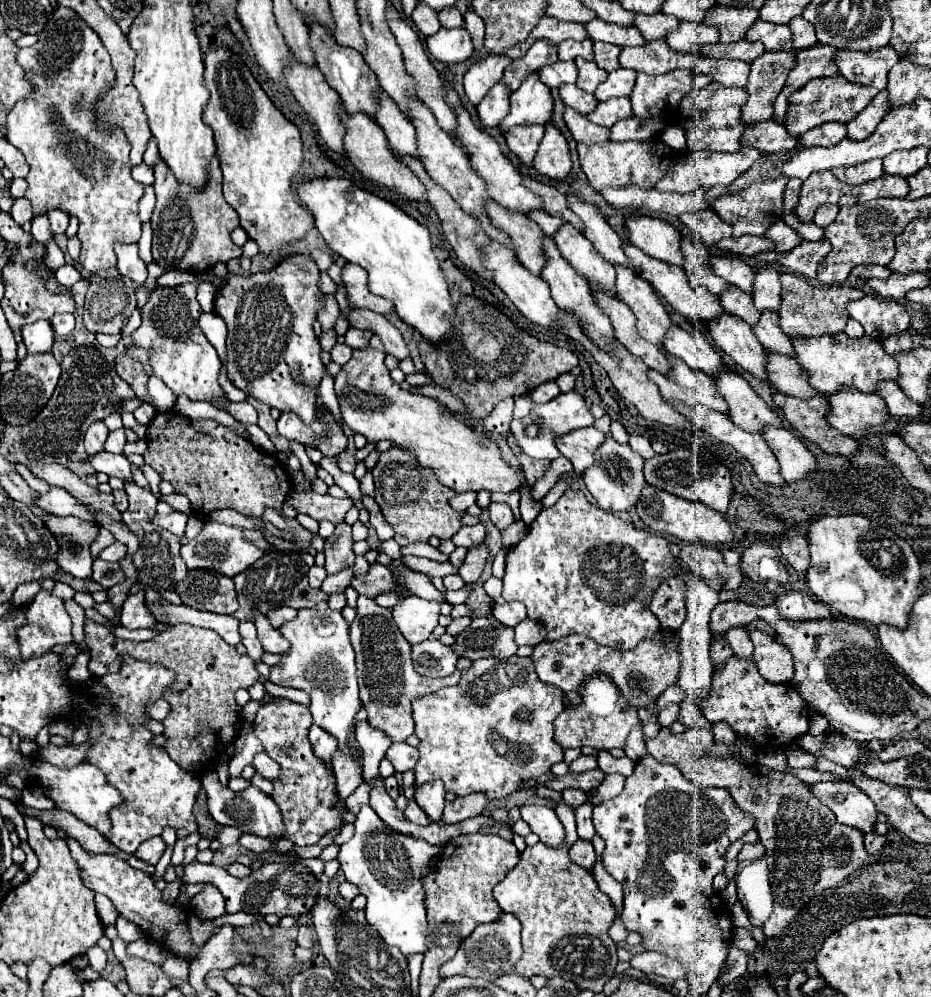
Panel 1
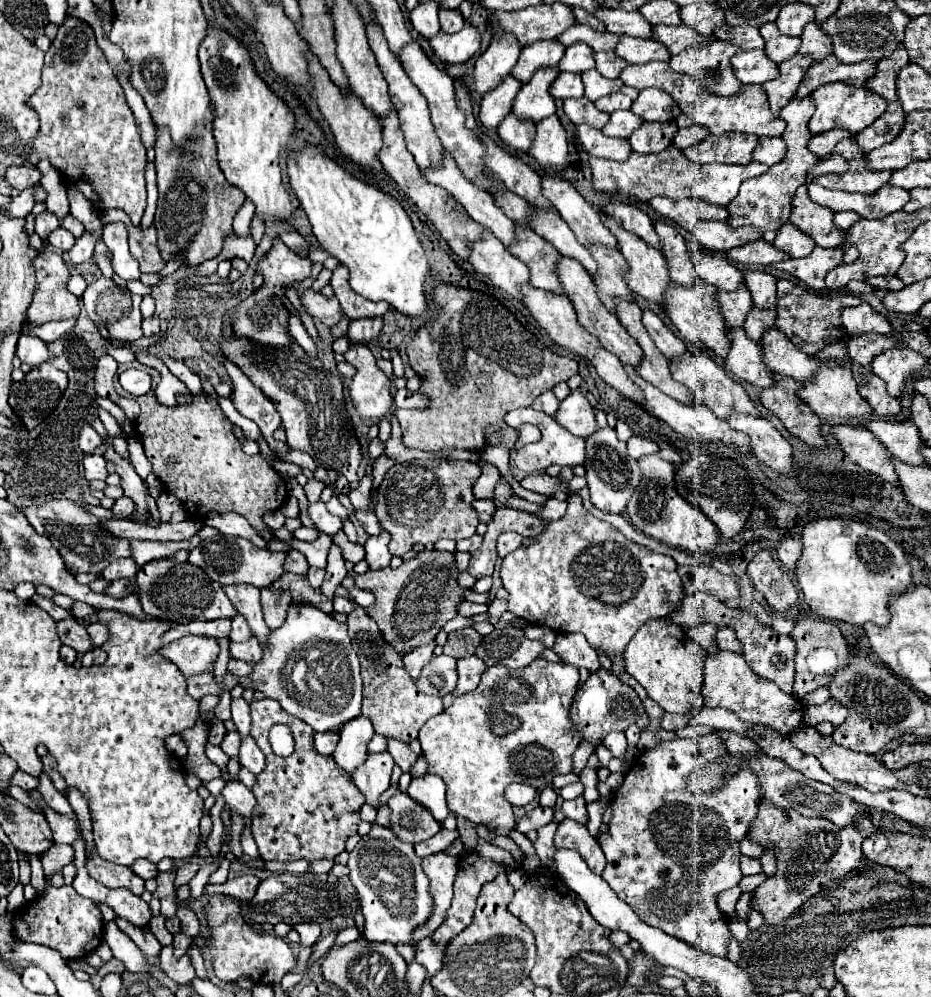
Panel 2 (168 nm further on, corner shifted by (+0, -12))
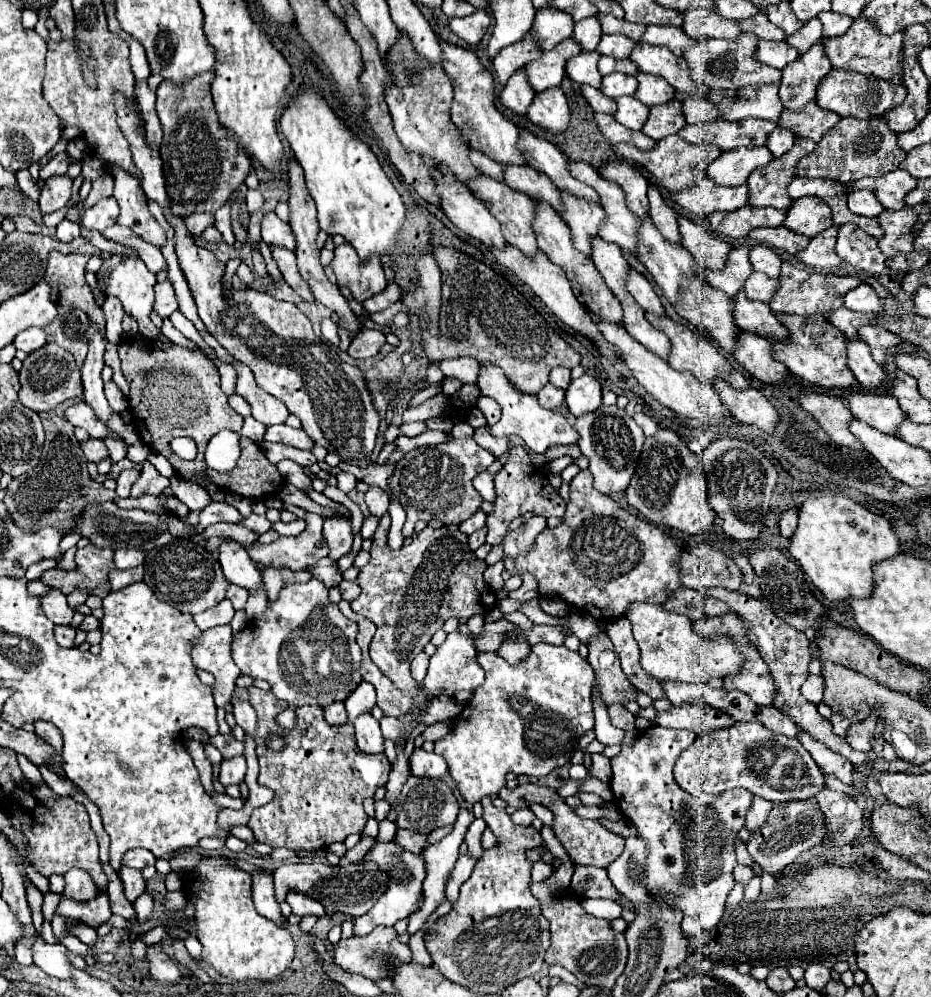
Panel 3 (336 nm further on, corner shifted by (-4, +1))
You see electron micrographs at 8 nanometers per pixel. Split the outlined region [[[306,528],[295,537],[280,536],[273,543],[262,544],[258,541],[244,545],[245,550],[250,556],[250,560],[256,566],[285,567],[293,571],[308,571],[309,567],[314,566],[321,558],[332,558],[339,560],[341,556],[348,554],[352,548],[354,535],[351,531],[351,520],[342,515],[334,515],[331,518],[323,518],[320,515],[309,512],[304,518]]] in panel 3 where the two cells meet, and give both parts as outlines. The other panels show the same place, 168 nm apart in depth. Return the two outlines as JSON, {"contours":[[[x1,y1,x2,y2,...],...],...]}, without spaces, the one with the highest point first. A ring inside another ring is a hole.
{"contours":[[[309,512,304,519,306,528,299,536,279,535,270,544,255,541,244,545,254,565,264,569,285,567,293,571,308,571,321,558,328,557,329,548,322,533,324,518]],[[342,515,324,519,322,533,329,548,328,558,337,561,350,552,354,540,351,527,351,520]]]}

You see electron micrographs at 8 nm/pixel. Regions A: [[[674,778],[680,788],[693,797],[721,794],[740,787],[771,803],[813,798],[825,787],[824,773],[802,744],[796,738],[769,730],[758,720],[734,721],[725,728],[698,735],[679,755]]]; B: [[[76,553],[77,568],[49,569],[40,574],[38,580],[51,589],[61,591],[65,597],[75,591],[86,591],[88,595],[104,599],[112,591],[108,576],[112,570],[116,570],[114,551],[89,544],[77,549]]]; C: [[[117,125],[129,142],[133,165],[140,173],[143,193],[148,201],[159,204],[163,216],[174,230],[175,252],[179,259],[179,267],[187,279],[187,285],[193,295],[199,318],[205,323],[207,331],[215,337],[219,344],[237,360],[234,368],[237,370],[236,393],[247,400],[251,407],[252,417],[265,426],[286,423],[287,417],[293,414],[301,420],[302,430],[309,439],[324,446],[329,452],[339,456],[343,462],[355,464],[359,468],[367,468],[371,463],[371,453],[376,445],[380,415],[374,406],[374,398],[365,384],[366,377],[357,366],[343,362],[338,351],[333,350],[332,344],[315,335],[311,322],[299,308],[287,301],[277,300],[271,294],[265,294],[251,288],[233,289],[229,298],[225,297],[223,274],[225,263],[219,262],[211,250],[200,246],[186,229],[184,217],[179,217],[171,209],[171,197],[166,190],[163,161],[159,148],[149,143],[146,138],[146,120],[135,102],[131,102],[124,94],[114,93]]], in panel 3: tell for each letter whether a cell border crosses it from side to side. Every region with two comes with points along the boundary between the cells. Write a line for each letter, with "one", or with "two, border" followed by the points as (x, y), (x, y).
A: one
B: one
C: two, border (237, 362), (242, 362), (252, 373), (256, 385), (277, 397), (290, 413)

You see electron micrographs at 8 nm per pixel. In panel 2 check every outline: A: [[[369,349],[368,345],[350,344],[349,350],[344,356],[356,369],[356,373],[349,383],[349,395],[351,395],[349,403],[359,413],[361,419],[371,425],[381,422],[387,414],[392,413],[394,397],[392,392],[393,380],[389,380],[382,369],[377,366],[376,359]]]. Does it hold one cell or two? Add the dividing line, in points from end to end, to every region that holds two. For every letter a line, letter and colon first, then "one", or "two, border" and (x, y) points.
A: one

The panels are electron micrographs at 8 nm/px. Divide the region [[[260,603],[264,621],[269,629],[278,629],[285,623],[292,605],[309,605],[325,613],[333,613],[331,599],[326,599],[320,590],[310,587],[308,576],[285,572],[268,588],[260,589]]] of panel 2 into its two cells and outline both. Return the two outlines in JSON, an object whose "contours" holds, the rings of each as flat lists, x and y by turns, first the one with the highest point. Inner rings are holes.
{"contours":[[[285,572,279,579,271,582,268,588,275,592,281,590,286,594,290,594,290,606,309,605,317,607,325,613,331,614,334,612,332,600,326,599,320,590,313,590,306,575]],[[269,588,260,589,260,603,264,621,269,629,278,629,285,623,287,612,290,608,290,594]]]}

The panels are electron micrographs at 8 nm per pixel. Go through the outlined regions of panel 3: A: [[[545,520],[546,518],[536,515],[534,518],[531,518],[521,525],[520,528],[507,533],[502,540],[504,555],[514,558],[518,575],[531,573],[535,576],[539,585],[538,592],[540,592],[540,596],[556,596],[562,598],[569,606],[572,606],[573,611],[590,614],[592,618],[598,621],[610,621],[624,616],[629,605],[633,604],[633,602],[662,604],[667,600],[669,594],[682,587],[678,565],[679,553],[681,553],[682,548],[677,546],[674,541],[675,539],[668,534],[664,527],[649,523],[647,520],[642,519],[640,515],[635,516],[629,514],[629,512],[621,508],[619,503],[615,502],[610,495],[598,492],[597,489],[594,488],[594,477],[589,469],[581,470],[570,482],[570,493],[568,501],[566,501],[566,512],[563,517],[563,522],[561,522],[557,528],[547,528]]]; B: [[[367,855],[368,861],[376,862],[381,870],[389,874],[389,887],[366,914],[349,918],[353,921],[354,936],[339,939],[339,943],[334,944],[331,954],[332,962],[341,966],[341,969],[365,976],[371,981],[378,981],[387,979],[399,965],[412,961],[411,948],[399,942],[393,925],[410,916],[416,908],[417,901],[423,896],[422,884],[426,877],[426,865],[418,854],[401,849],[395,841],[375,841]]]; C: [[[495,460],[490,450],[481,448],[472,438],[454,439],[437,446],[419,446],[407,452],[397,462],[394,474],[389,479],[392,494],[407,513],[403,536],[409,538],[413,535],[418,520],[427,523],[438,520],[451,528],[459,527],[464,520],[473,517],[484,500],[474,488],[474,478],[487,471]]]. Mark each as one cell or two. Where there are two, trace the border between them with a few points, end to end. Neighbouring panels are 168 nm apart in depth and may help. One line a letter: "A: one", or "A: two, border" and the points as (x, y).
A: two, border (546, 527), (536, 536), (531, 549), (526, 553), (521, 553), (514, 559)
B: two, border (392, 927), (378, 925), (364, 935), (354, 935)
C: one

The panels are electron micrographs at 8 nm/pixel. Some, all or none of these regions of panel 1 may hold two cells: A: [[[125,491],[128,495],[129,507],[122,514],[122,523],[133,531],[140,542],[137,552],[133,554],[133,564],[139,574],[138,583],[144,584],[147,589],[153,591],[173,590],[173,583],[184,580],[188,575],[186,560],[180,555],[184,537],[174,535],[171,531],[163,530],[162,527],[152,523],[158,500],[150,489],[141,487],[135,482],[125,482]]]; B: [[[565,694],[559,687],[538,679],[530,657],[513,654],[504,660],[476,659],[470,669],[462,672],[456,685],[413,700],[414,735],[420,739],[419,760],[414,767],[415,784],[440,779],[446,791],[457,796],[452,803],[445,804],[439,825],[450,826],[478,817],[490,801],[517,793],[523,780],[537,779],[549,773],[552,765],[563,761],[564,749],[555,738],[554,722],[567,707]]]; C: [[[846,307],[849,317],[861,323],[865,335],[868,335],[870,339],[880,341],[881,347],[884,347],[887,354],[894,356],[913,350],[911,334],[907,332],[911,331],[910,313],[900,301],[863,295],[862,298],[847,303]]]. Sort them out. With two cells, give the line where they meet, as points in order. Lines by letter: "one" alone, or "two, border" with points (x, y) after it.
A: one
B: two, border (457, 797), (482, 792), (490, 800)
C: two, border (906, 332), (889, 334), (879, 340)

